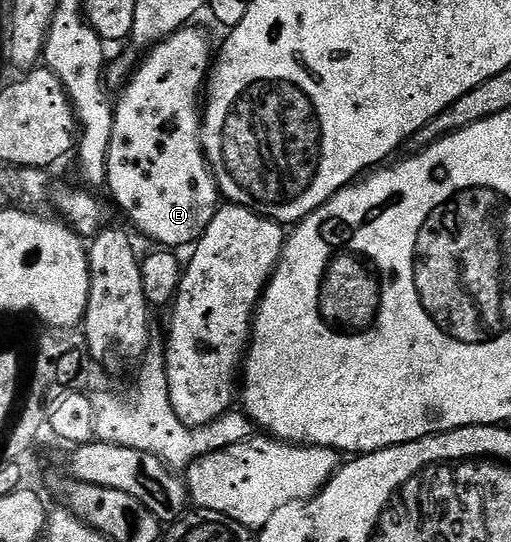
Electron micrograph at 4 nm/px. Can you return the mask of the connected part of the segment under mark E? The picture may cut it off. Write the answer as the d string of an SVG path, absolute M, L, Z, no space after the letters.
M184 27L171 37L167 37L164 41L157 45L150 46L146 50L147 58L139 65L139 70L132 72L128 76L127 84L122 86L120 97L117 97L117 125L120 130L123 129L139 129L139 141L122 141L116 139L111 142L109 147L109 159L107 160L107 183L106 188L111 189L110 200L123 208L123 213L148 237L149 240L155 241L156 246L166 247L172 251L178 250L178 245L194 246L199 236L206 231L209 223L213 219L215 210L221 204L221 194L219 192L219 184L215 182L215 176L211 174L211 165L207 161L206 155L203 154L203 127L201 124L201 98L205 93L205 86L209 80L209 70L213 64L213 49L211 53L211 45L207 42L207 37L199 29L191 29L195 27Z

